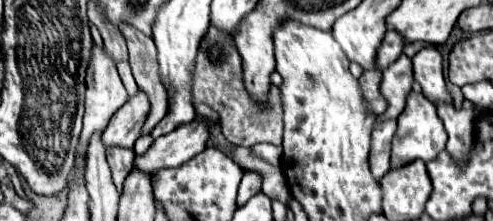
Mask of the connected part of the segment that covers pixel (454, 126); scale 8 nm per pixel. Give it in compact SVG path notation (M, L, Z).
M463 101L461 109L455 109L453 103L437 103L437 113L443 119L445 131L449 135L447 151L461 159L461 155L465 155L473 143L475 105L471 101Z

